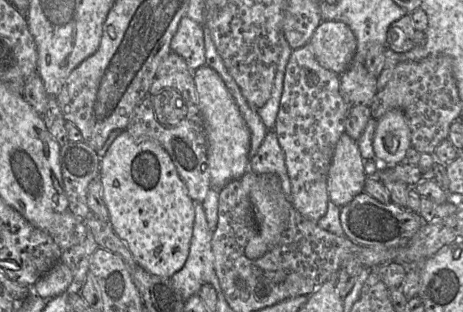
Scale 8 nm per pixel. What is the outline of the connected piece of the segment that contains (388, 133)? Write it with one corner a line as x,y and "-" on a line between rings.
397,109
385,113
378,120
374,133
373,149
376,160
383,166
405,163
411,147
411,131
405,115

